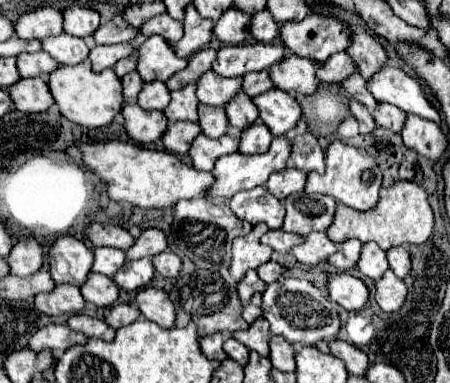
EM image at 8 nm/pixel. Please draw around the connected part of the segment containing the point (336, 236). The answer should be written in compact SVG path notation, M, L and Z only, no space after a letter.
M400 180L382 192L376 208L372 208L370 212L354 212L352 208L338 204L336 218L332 226L326 230L326 234L332 242L338 244L350 238L358 238L362 244L376 242L382 250L388 250L402 244L424 244L432 236L432 228L434 228L434 214L428 204L426 190L420 188L416 182Z

